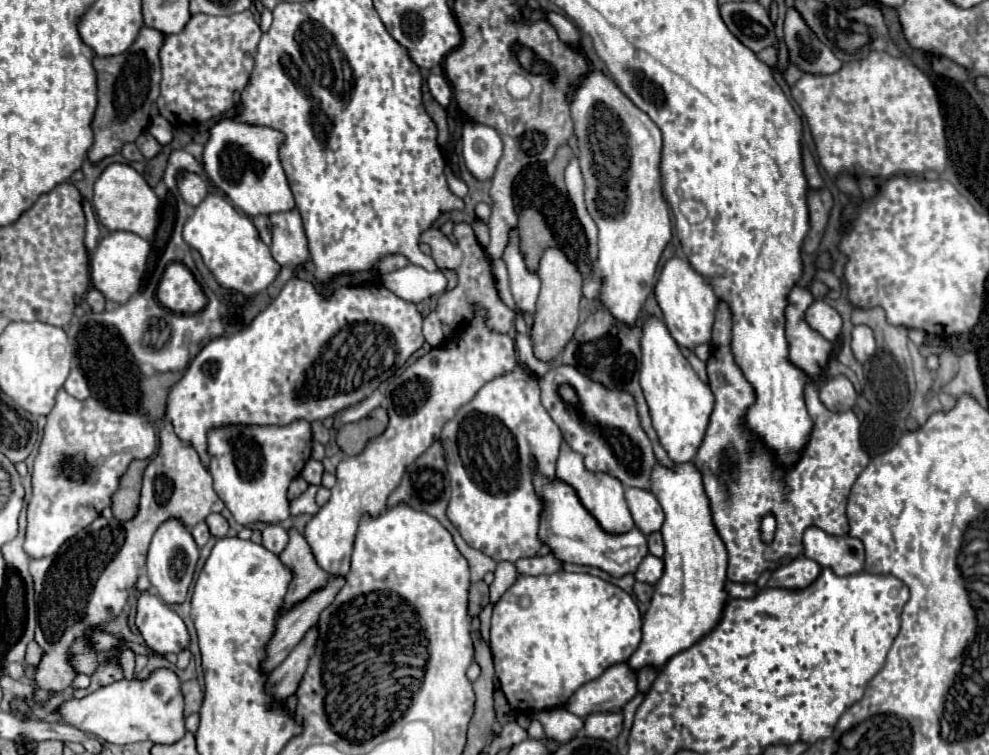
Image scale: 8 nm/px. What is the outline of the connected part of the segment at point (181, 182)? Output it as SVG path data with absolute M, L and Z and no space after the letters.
M187 170L177 172L177 186L179 186L179 192L181 192L183 200L189 206L199 206L203 202L203 198L209 194L207 180L203 176L187 172Z

